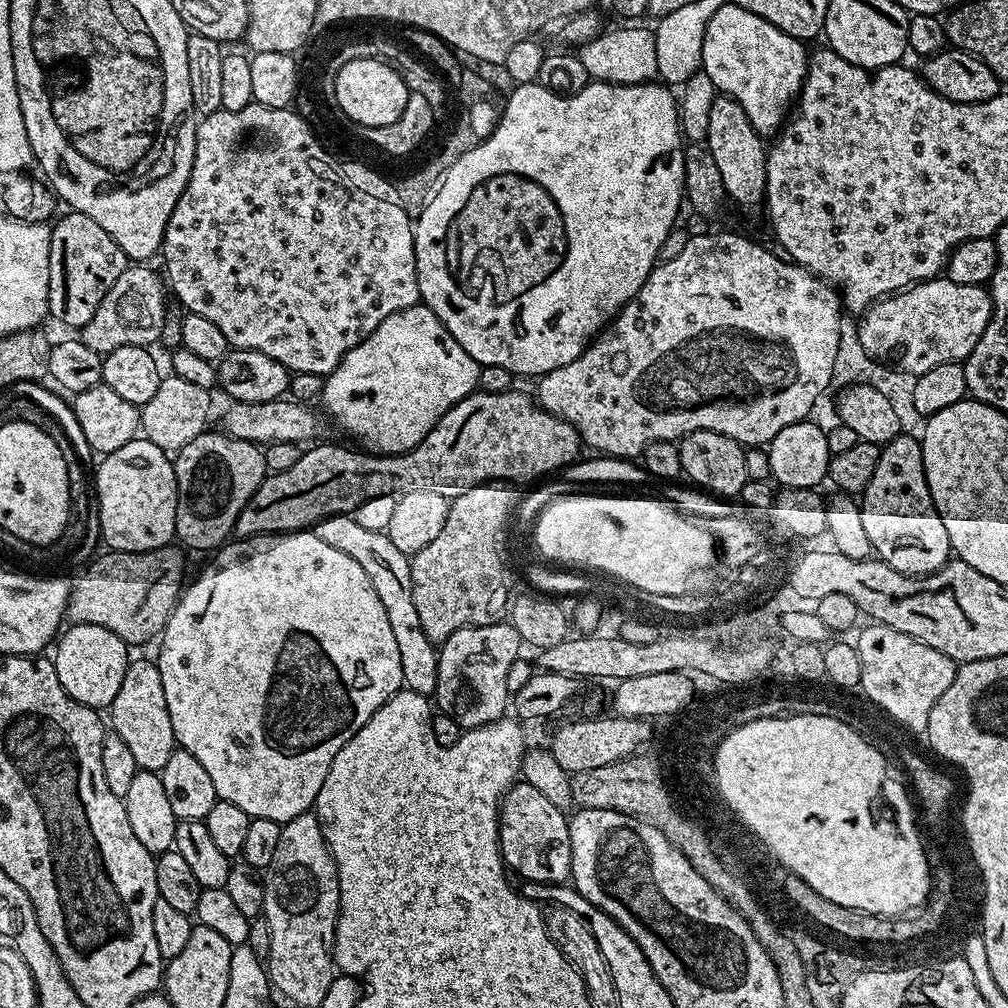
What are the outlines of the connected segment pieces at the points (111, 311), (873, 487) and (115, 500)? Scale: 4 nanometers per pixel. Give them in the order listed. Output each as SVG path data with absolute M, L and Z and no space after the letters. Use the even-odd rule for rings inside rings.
M130 266L121 274L118 282L110 286L91 321L80 330L83 344L101 356L118 350L118 346L142 348L155 345L158 341L166 303L166 284L159 271L151 272L148 266L137 268L140 269L135 272L135 267Z
M907 434L893 438L880 449L878 466L874 470L874 478L870 478L870 486L862 493L860 504L862 514L862 527L872 543L873 553L893 568L907 576L929 576L942 565L948 563L953 555L950 534L946 534L946 526L938 514L932 501L930 486L924 469L924 445Z
M137 438L103 457L100 469L94 472L94 491L100 501L100 534L103 543L113 552L145 552L166 548L176 535L176 466L169 453L154 442Z

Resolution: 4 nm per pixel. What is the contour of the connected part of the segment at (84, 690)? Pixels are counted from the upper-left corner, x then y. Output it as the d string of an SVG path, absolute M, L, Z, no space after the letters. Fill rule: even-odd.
M72 624L69 629L69 632L65 631L54 644L58 682L62 682L70 698L82 702L86 707L107 709L114 702L118 686L122 686L122 678L128 669L129 645L125 644L122 638L118 638L118 634L106 630L106 626Z

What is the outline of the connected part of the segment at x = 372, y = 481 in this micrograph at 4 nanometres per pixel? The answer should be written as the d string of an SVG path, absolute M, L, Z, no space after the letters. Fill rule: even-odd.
M509 390L503 392L502 394L490 394L489 392L482 392L482 391L475 391L472 395L467 396L466 398L462 398L462 402L458 402L455 406L453 406L450 411L446 413L446 415L440 419L438 423L432 427L430 430L430 434L426 434L426 438L417 446L417 448L412 448L408 452L405 452L398 456L385 456L383 454L373 454L371 451L368 450L359 450L360 452L355 452L352 448L343 448L340 444L320 444L317 443L315 446L317 448L312 448L309 450L301 451L300 457L298 458L298 462L294 462L294 466L290 466L290 470L282 470L281 472L274 472L268 475L265 475L264 481L260 483L258 486L258 490L254 490L254 494L250 498L250 502L246 502L246 506L243 508L242 511L238 514L238 518L236 519L236 527L234 529L235 535L240 538L247 538L249 536L262 536L265 534L279 534L282 532L298 532L304 529L307 529L309 526L315 525L316 521L324 519L326 516L335 516L337 514L352 514L355 513L356 507L361 504L362 502L366 502L370 498L378 498L379 496L394 496L394 497L401 497L406 492L413 492L414 490L434 490L434 494L442 494L443 496L447 496L449 498L457 496L458 494L462 494L466 490L470 490L474 486L478 486L479 484L486 484L489 482L517 482L516 480L536 480L539 481L541 478L547 477L549 474L556 474L563 470L568 465L572 464L573 461L577 459L581 455L580 448L582 449L582 441L578 433L576 433L576 428L574 426L570 426L570 422L566 422L562 417L554 415L552 412L547 412L544 408L540 407L539 403L531 395L528 396L524 392L516 392L517 390Z

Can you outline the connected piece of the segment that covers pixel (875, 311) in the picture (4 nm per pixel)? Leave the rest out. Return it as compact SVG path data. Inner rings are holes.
M937 278L877 300L859 317L860 326L855 331L868 356L881 362L892 356L891 363L897 369L917 377L934 370L934 366L942 366L942 362L967 360L991 317L992 294L987 287L962 286Z

